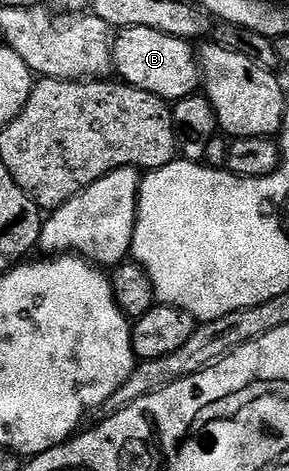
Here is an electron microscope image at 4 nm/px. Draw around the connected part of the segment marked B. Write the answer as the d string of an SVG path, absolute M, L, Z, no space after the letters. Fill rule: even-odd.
M150 27L119 30L112 43L112 64L115 76L123 84L150 91L169 103L193 96L202 85L198 53L193 42L162 31L150 31Z

